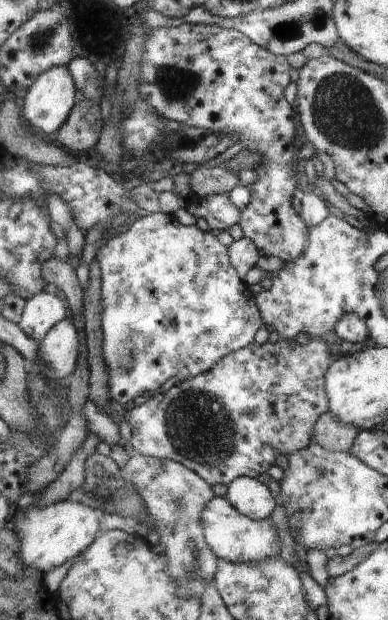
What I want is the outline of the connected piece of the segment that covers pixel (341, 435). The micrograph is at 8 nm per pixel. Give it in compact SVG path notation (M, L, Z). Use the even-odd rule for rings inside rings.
M326 413L317 421L314 443L323 445L330 451L348 452L353 447L358 432L354 425L344 425L333 413Z

